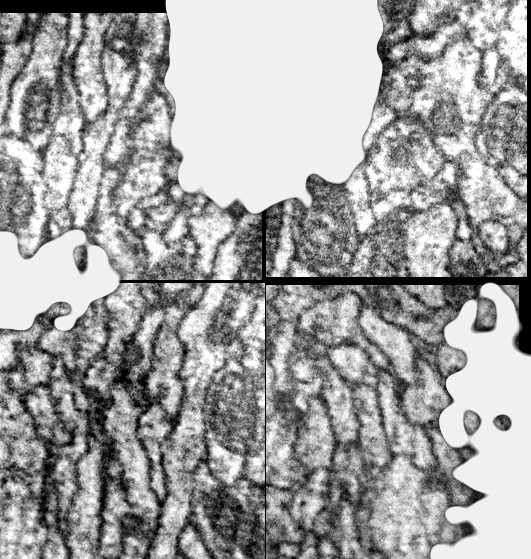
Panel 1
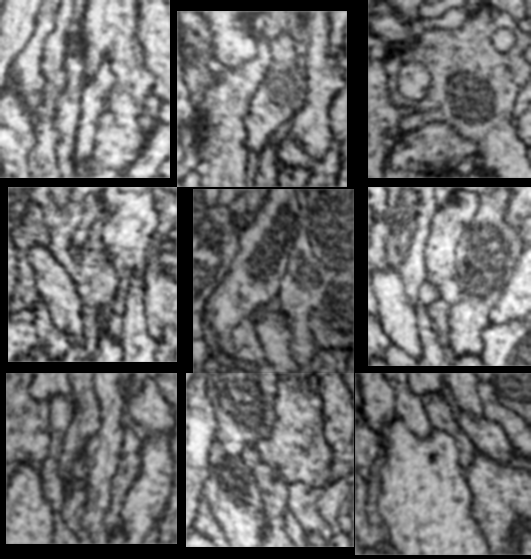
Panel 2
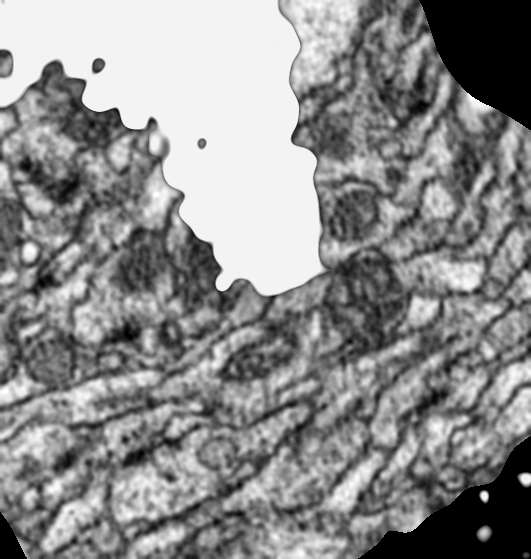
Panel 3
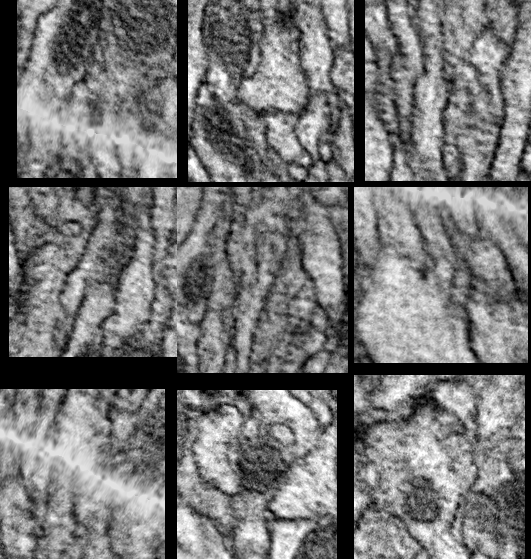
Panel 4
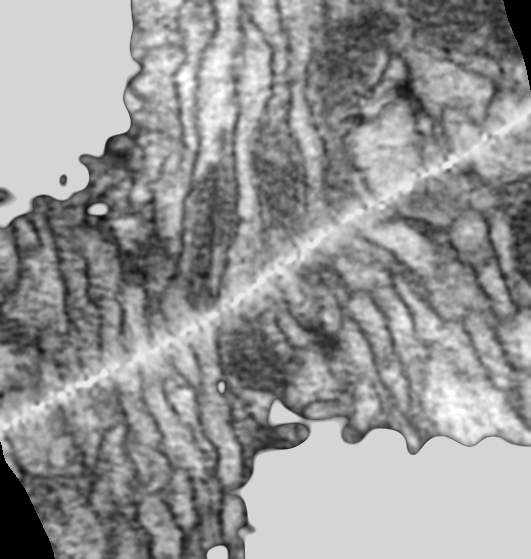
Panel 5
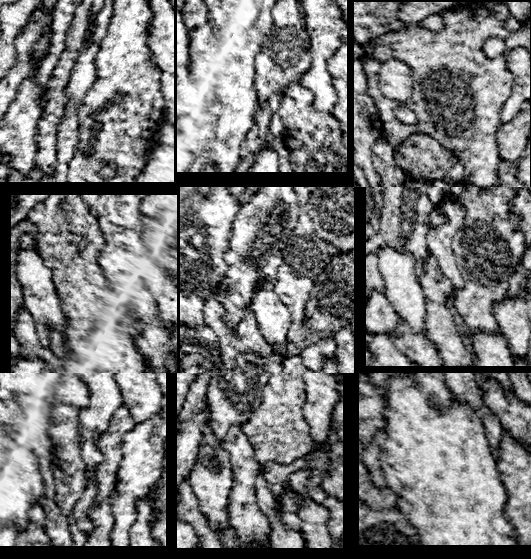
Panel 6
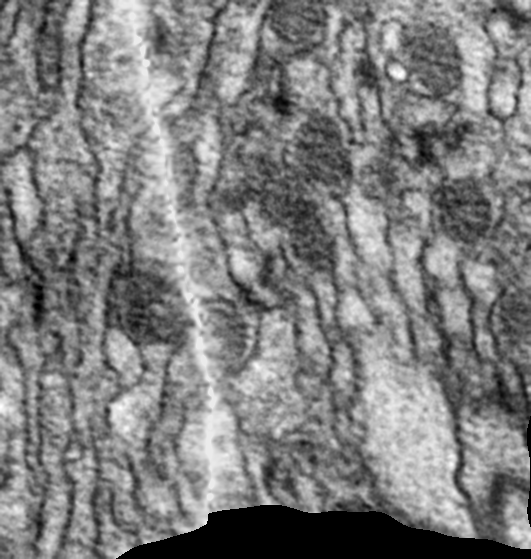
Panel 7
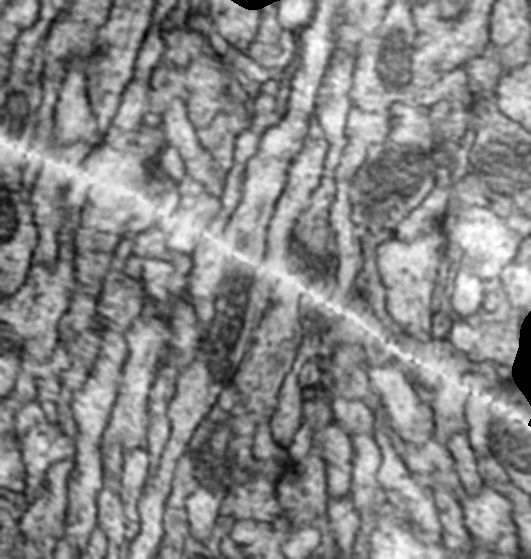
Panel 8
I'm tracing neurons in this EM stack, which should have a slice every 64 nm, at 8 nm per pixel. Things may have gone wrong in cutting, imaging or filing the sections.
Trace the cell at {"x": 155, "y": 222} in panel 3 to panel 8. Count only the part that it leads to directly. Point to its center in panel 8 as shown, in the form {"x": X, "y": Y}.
{"x": 413, "y": 420}

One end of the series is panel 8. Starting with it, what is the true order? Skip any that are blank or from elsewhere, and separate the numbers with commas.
8, 5, 1, 4, 2, 6, 7, 3

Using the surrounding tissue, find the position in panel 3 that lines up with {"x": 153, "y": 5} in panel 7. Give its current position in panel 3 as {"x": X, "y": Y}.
{"x": 117, "y": 476}

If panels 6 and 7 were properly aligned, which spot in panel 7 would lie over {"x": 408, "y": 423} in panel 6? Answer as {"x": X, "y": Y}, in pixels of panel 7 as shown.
{"x": 378, "y": 394}

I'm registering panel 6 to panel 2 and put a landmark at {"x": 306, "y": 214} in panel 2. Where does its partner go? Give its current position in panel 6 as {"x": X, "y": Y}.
{"x": 307, "y": 199}

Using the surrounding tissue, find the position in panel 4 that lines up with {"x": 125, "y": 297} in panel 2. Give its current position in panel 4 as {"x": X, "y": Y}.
{"x": 85, "y": 516}

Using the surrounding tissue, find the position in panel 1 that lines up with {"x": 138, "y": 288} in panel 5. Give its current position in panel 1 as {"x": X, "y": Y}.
{"x": 158, "y": 309}

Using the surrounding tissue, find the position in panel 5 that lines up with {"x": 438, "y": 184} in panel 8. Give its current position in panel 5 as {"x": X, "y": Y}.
{"x": 392, "y": 52}

